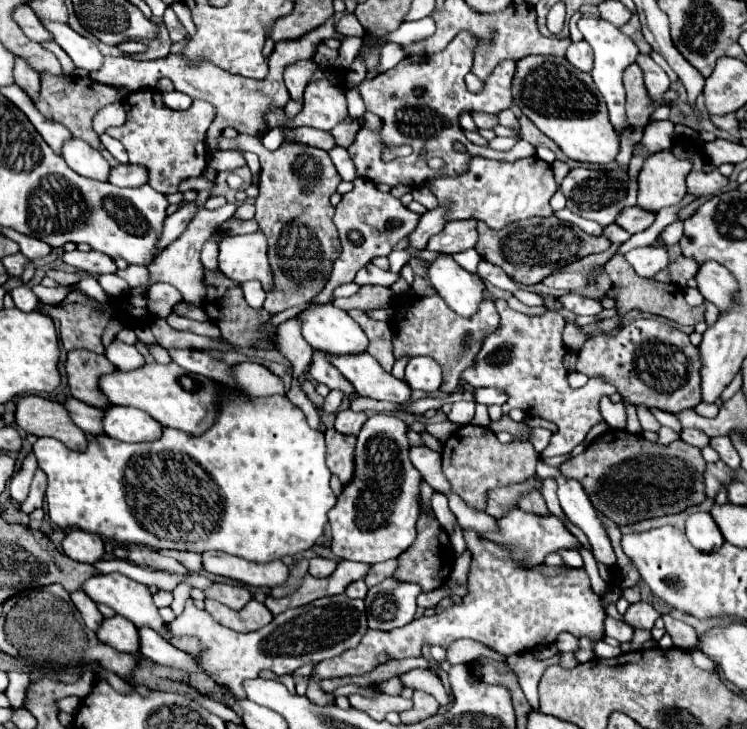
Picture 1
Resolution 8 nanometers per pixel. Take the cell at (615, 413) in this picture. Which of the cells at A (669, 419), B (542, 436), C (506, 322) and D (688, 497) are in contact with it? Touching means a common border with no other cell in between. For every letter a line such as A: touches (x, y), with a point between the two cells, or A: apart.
A: apart
B: apart
C: touches (599, 407)
D: touches (617, 429)

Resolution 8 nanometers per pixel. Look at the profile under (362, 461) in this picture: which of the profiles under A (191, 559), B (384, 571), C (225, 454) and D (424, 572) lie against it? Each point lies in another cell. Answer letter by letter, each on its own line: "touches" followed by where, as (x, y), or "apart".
A: apart
B: touches (383, 561)
C: touches (329, 511)
D: touches (415, 530)

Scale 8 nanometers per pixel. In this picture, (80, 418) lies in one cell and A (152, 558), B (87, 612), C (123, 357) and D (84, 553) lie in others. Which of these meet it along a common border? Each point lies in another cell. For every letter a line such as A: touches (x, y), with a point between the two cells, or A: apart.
A: apart
B: apart
C: apart
D: apart

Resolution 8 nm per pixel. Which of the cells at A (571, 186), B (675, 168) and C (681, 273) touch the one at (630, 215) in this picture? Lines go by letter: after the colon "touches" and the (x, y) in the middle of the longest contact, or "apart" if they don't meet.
A: touches (622, 210)
B: touches (647, 209)
C: apart

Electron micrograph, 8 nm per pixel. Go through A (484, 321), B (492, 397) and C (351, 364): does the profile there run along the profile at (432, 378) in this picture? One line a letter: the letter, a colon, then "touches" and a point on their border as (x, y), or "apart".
A: touches (434, 361)
B: apart
C: touches (408, 384)

